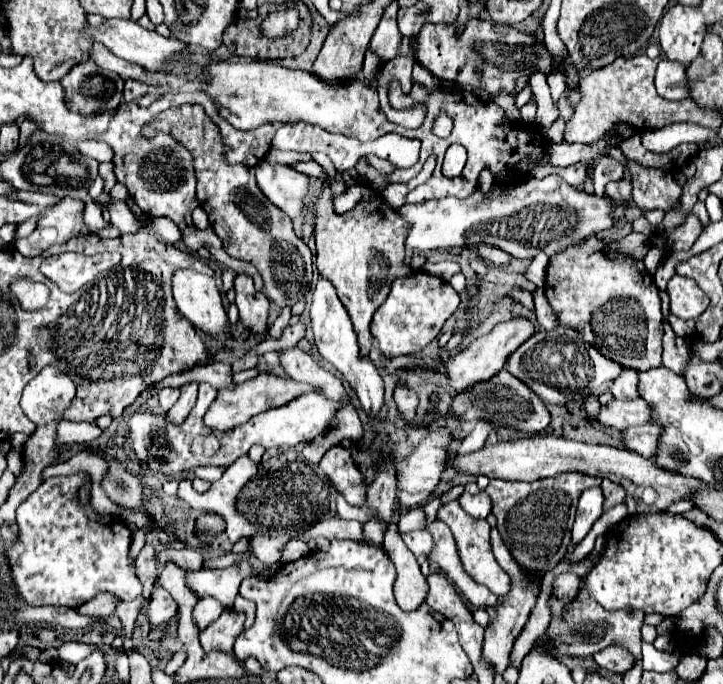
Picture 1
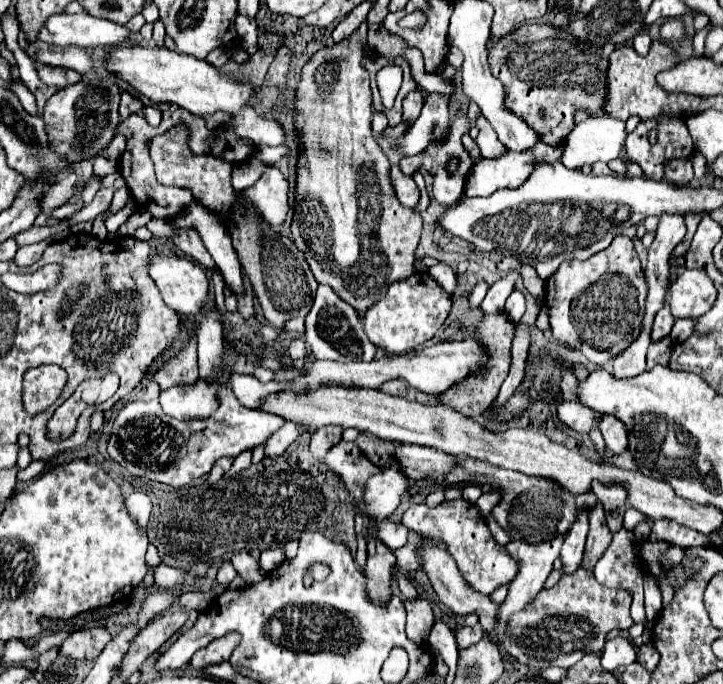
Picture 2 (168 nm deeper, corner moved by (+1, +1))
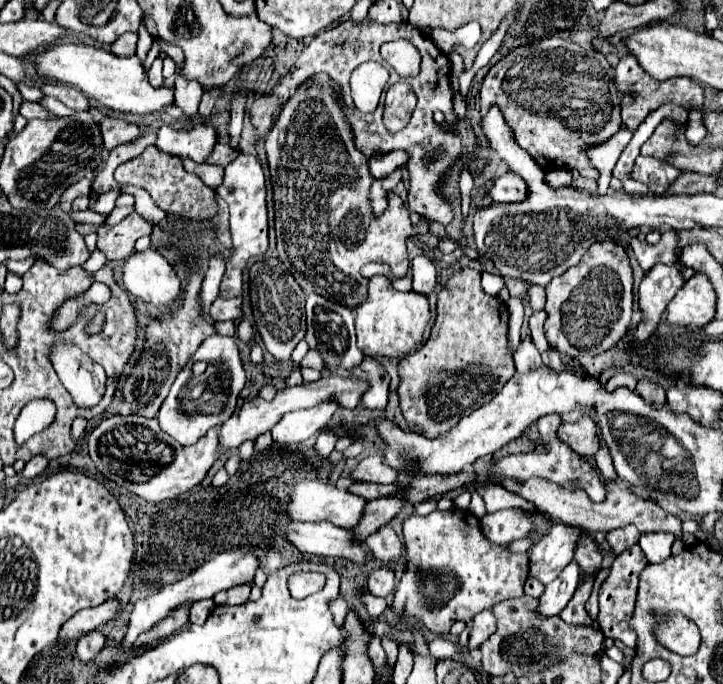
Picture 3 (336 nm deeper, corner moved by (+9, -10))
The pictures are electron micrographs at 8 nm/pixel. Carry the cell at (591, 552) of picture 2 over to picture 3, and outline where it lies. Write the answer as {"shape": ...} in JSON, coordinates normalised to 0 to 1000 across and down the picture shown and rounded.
{"shape":[[[808,842],[808,854],[799,857],[799,865],[786,880],[786,889],[780,889],[780,895],[775,898],[775,904],[783,912],[805,912],[805,915],[816,915],[819,912],[819,904],[808,892],[808,883],[811,883],[816,865],[819,865],[819,854],[822,854],[822,848],[813,848],[813,842]]]}

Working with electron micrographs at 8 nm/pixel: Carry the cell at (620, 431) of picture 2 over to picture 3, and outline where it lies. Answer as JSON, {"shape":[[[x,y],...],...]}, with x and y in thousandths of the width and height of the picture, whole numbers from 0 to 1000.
{"shape":[[[802,608],[802,614],[794,620],[777,617],[769,629],[769,637],[808,670],[819,670],[824,661],[822,617],[813,608]]]}

